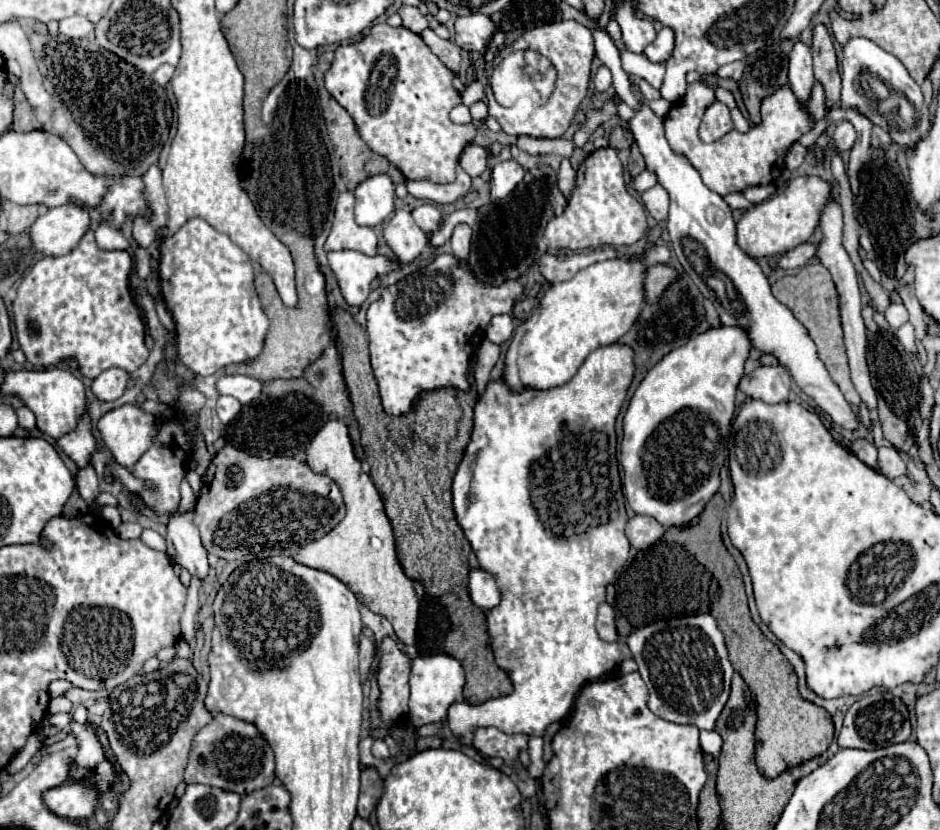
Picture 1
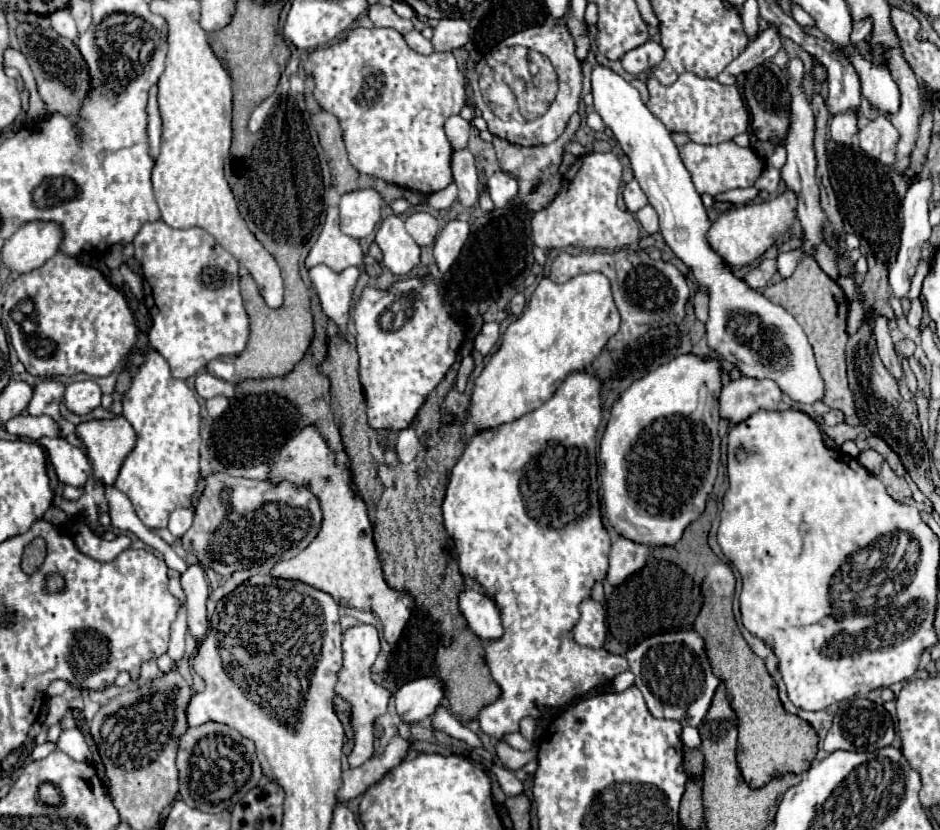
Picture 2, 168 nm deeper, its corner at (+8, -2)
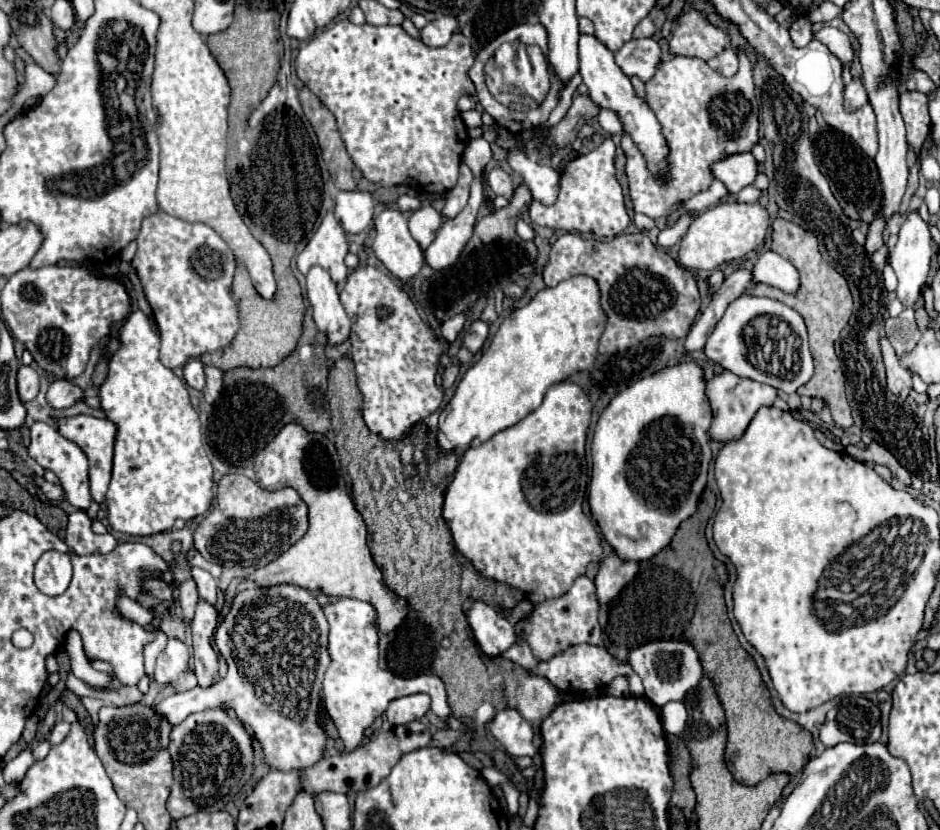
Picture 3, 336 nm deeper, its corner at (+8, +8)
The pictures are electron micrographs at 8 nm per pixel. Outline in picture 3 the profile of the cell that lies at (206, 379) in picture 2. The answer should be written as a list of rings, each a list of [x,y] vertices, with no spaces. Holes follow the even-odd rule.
[[[199,359],[189,361],[185,365],[185,369],[183,369],[183,377],[185,377],[185,381],[187,381],[189,387],[201,391],[203,385],[205,385],[205,367],[203,367],[203,363]]]

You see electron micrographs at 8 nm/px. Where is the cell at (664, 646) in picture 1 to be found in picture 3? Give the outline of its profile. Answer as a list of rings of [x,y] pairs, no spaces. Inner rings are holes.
[[[673,639],[651,641],[651,643],[641,645],[639,649],[631,651],[629,663],[631,663],[633,671],[643,681],[645,697],[649,701],[653,701],[657,707],[663,707],[669,701],[681,701],[683,703],[683,697],[687,697],[687,693],[691,689],[695,689],[695,685],[699,685],[699,681],[705,675],[703,667],[701,667],[699,653],[687,641],[673,641]]]

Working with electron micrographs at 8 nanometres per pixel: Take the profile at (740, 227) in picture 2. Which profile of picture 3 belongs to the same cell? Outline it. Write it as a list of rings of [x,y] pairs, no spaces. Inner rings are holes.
[[[725,201],[725,203],[719,203],[717,207],[709,207],[689,225],[685,237],[681,239],[679,265],[695,271],[699,269],[711,271],[733,259],[743,259],[749,251],[763,245],[763,239],[769,227],[769,223],[763,223],[763,221],[767,219],[769,219],[767,209],[759,203]]]

